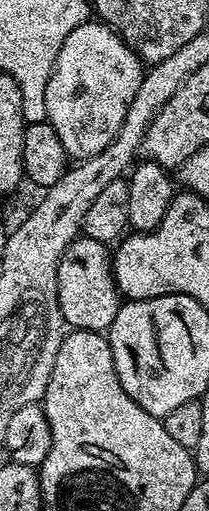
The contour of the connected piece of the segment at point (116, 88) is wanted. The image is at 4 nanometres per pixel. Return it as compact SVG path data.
M88 19L69 31L61 51L57 51L49 87L45 87L46 121L57 131L68 158L81 162L109 147L125 123L125 111L141 87L144 72L144 62L110 25Z

